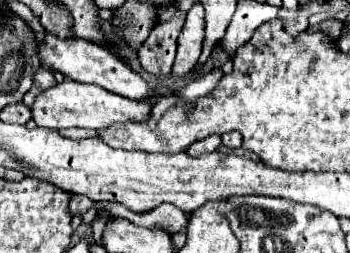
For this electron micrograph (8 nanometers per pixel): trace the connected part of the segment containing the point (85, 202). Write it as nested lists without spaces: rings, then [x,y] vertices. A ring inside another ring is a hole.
[[[69,194],[69,210],[73,216],[81,216],[87,210],[91,210],[97,202],[93,202],[91,198],[85,198],[81,194]]]

